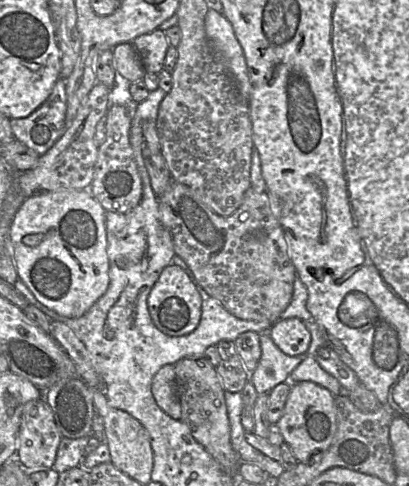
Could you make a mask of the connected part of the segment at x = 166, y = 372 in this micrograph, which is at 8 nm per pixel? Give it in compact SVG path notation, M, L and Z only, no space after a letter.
M173 364L162 366L152 380L152 394L157 405L171 418L181 419L181 405L176 391Z

